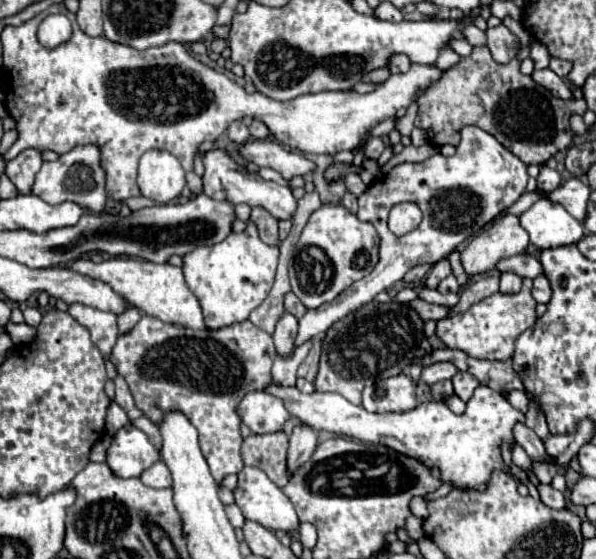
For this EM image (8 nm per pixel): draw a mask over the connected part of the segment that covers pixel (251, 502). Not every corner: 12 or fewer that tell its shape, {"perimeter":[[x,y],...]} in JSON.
{"perimeter":[[246,466],[234,492],[244,518],[294,532],[298,514],[260,468]]}

